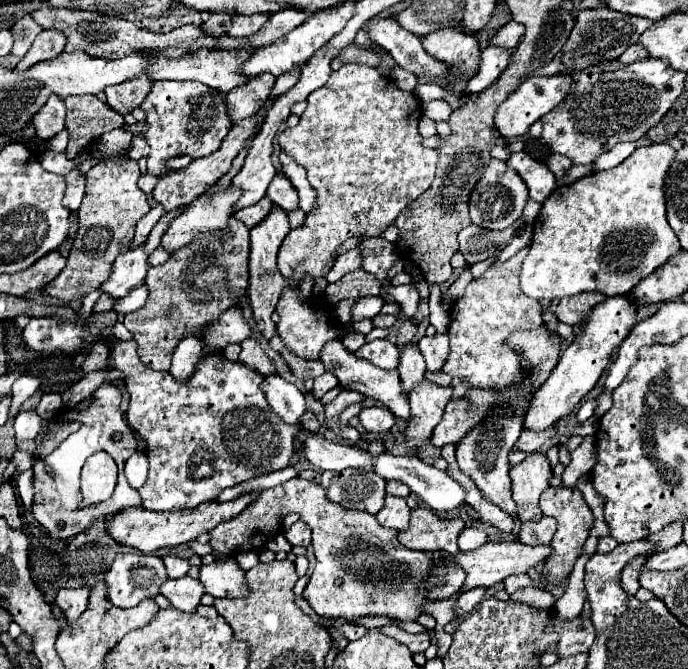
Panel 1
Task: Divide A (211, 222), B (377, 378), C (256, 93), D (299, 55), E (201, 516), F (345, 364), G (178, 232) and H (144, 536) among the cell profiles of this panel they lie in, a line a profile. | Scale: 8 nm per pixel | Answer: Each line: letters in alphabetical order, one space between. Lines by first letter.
A G
B F
C
D
E H

